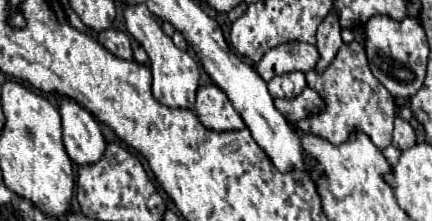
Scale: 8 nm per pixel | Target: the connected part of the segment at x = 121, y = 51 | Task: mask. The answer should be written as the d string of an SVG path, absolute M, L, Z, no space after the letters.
M117 29L99 31L99 33L97 33L97 41L99 41L105 49L109 49L113 55L117 55L117 57L121 57L121 59L127 59L127 61L133 59L131 41L129 41L129 37L127 37L123 31L117 31Z

